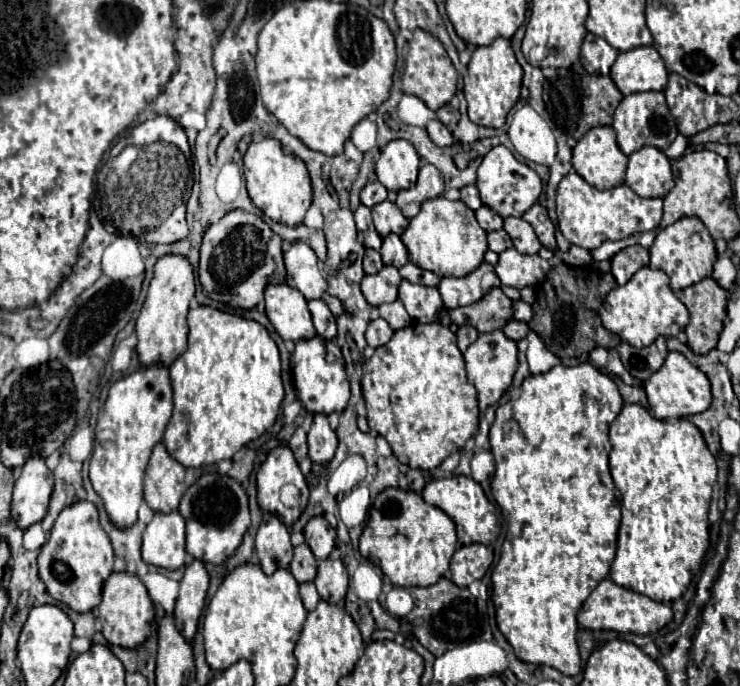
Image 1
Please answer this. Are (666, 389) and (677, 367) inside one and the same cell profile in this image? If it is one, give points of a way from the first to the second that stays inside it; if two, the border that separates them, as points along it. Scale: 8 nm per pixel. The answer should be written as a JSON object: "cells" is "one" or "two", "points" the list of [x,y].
{"cells":"one","points":[[672,376]]}

